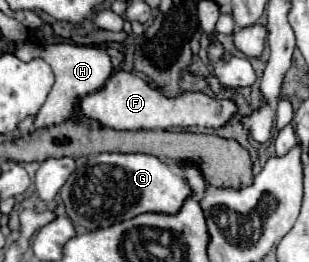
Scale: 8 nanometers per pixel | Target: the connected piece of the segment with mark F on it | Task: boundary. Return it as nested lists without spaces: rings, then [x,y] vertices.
[[[115,71],[103,89],[79,99],[79,111],[83,117],[97,121],[101,127],[119,131],[141,131],[141,129],[171,129],[180,127],[223,127],[235,113],[237,107],[229,99],[209,97],[205,93],[187,91],[175,99],[163,97],[157,89],[151,89],[139,75],[127,71]]]

